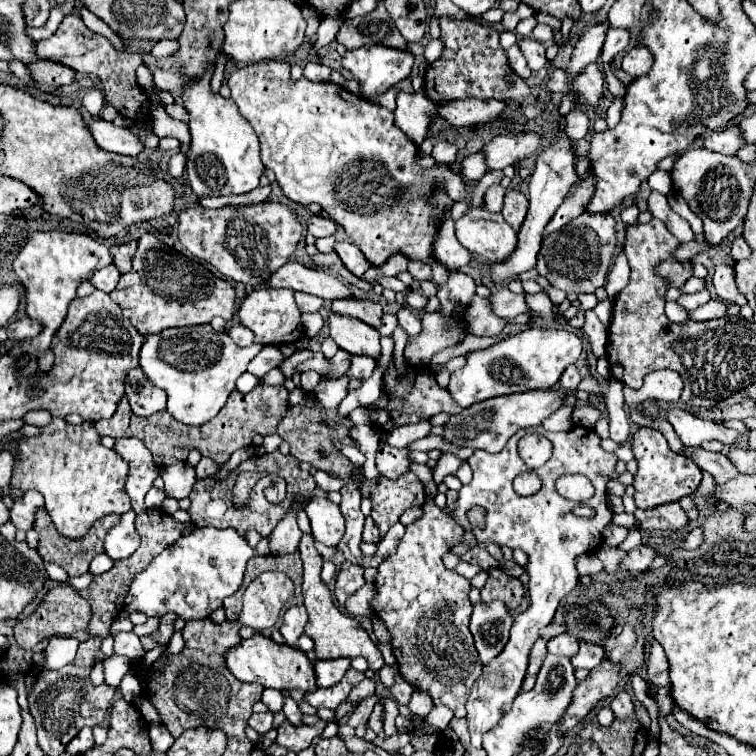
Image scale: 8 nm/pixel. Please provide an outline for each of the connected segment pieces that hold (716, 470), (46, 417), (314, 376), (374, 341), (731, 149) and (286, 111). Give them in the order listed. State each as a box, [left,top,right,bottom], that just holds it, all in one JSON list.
[[685,448,739,482],[23,410,53,426],[301,372,321,392],[329,314,381,358],[705,124,745,154],[227,60,469,284]]

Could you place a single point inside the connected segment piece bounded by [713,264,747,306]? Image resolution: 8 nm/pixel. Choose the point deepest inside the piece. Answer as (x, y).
(725, 286)

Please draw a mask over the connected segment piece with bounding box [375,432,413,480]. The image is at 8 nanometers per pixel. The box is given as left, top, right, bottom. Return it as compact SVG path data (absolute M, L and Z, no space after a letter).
M382 432L383 440L379 442L379 450L376 453L376 467L381 476L385 478L401 478L401 474L409 474L409 466L413 464L409 458L408 449L399 449L385 442L385 432Z

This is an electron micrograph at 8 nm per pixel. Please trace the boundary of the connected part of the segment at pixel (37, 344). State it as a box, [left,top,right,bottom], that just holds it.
[13,232,113,358]

